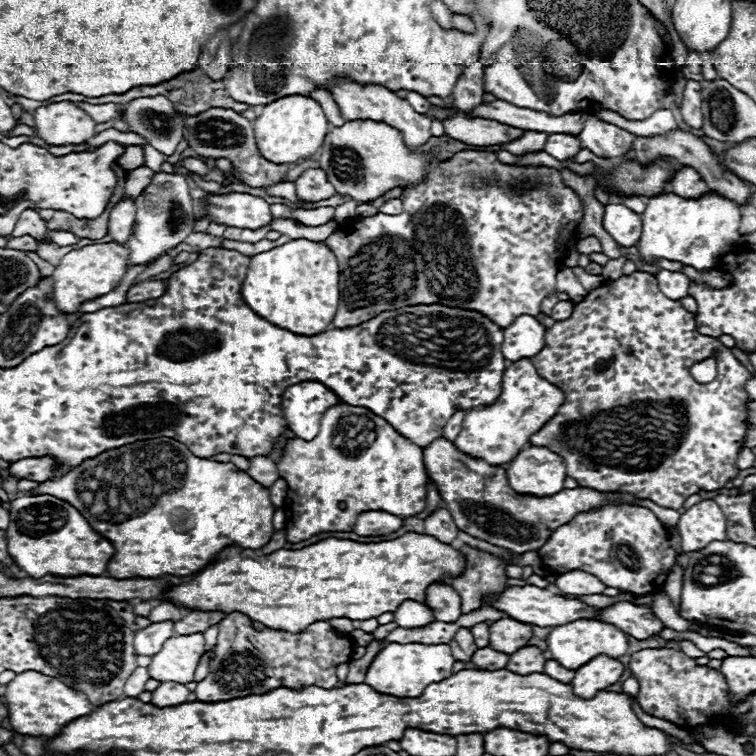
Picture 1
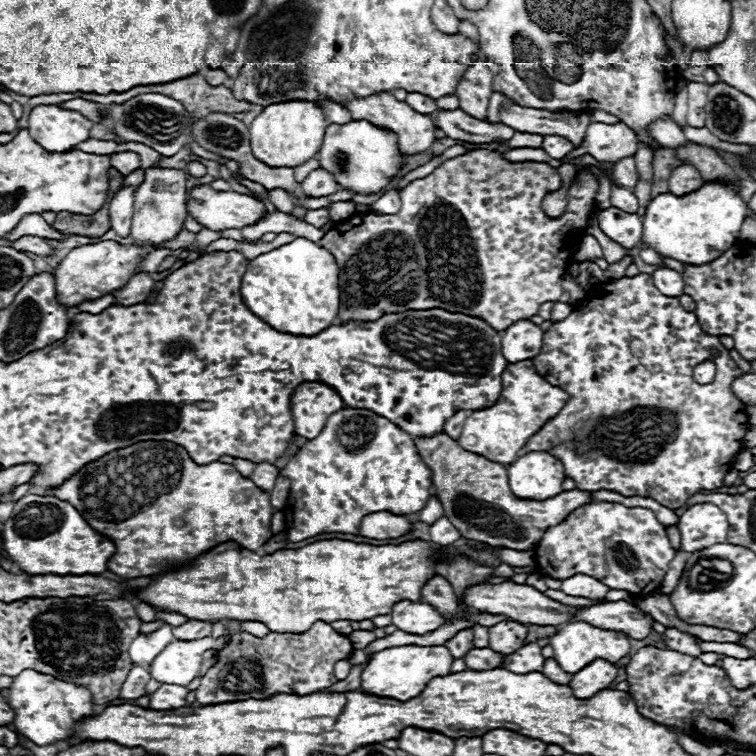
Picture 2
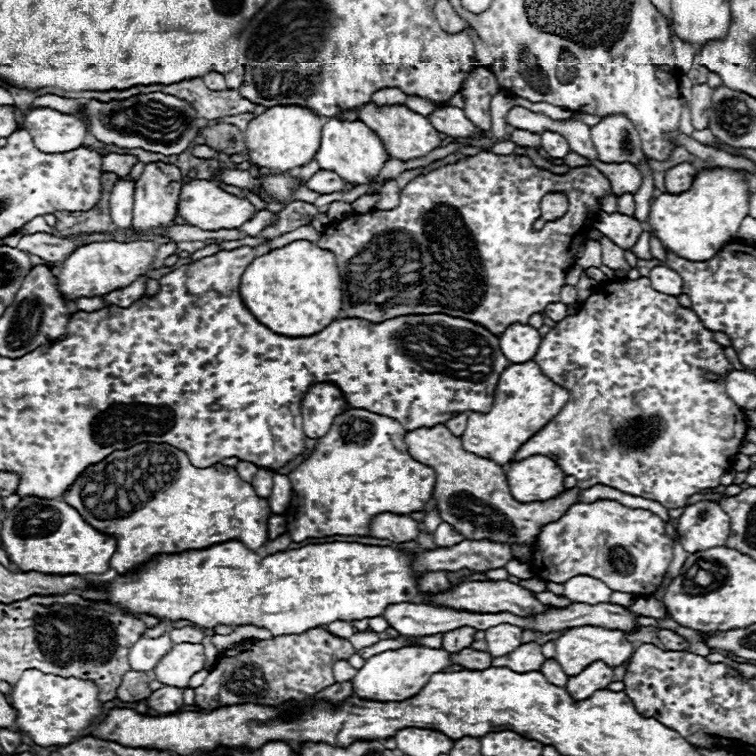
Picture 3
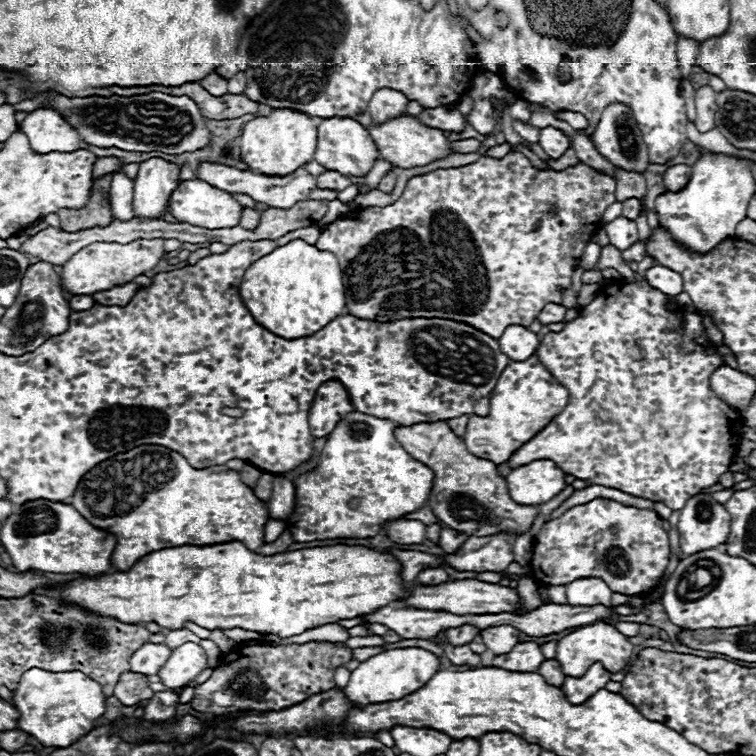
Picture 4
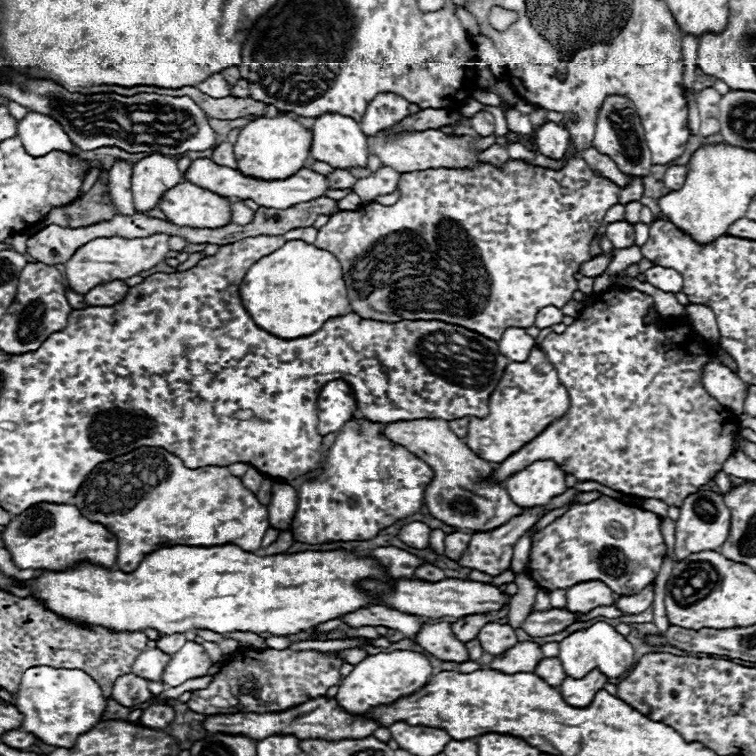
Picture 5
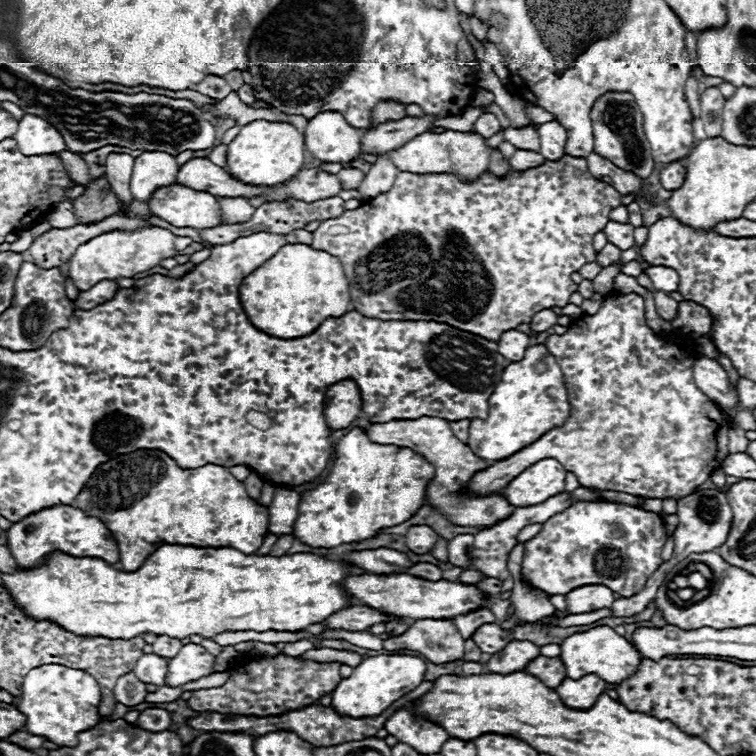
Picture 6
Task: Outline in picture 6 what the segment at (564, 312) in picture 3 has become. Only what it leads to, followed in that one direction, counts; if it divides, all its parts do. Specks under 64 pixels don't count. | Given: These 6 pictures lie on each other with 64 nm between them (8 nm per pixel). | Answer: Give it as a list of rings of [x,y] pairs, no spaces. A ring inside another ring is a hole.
[[[546,308],[546,310],[538,312],[538,316],[534,316],[534,320],[530,322],[530,328],[534,332],[544,332],[556,324],[558,324],[558,314],[552,308]]]

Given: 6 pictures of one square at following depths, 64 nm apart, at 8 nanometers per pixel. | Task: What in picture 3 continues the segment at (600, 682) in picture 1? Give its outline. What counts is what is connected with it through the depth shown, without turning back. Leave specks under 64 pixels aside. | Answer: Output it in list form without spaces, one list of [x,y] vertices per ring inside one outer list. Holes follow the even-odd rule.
[[[596,660],[590,666],[586,666],[578,676],[570,676],[566,690],[574,700],[586,700],[596,690],[608,688],[610,682],[614,682],[614,670],[602,660]]]

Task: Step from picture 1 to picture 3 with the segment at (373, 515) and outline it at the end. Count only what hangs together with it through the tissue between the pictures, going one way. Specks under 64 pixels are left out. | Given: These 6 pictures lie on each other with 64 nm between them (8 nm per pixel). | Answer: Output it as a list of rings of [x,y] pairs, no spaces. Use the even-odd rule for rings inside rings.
[[[378,514],[370,522],[370,536],[374,538],[386,538],[392,542],[408,542],[418,536],[420,524],[412,520],[410,516],[398,516],[398,514]]]

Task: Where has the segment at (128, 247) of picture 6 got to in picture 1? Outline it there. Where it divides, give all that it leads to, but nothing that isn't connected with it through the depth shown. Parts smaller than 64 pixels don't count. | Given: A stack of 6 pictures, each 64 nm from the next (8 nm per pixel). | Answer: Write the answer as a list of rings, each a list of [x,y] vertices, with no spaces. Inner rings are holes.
[[[94,244],[68,252],[52,272],[52,280],[54,280],[52,300],[56,308],[62,314],[74,314],[78,312],[82,302],[100,298],[110,290],[114,290],[120,284],[122,276],[128,272],[126,260],[128,260],[128,250],[120,244]]]

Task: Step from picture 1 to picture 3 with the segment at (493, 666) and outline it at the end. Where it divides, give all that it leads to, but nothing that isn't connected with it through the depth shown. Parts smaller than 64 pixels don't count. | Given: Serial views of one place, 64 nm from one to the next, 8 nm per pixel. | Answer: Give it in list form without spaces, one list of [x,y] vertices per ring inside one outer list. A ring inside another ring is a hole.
[[[464,648],[458,654],[450,654],[454,664],[460,664],[464,668],[474,668],[474,670],[486,670],[492,666],[492,656],[490,652],[480,652],[472,648]]]

